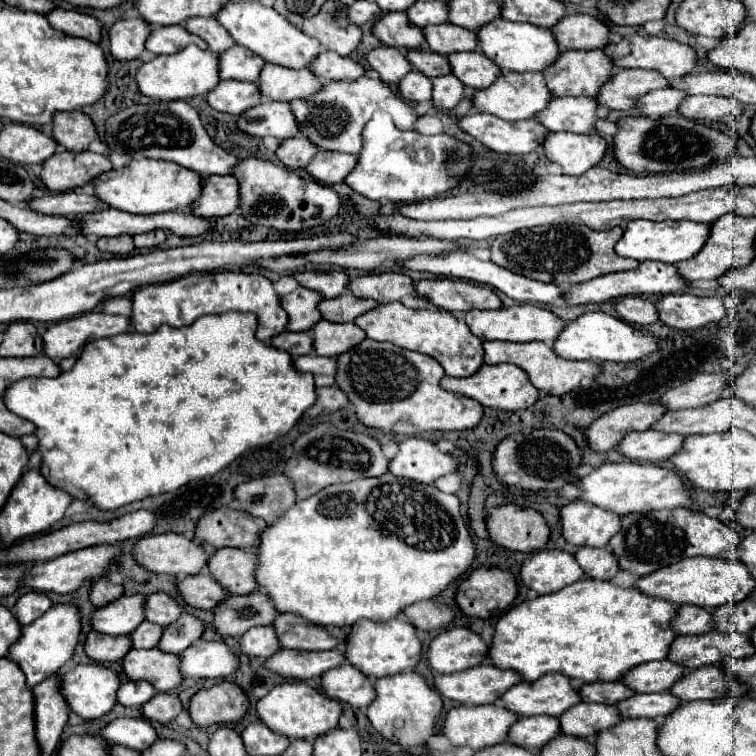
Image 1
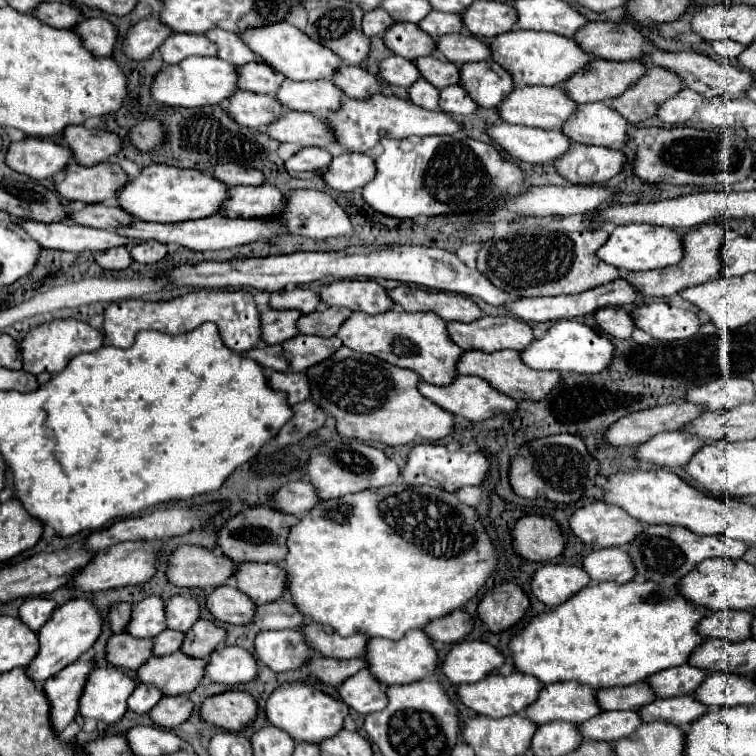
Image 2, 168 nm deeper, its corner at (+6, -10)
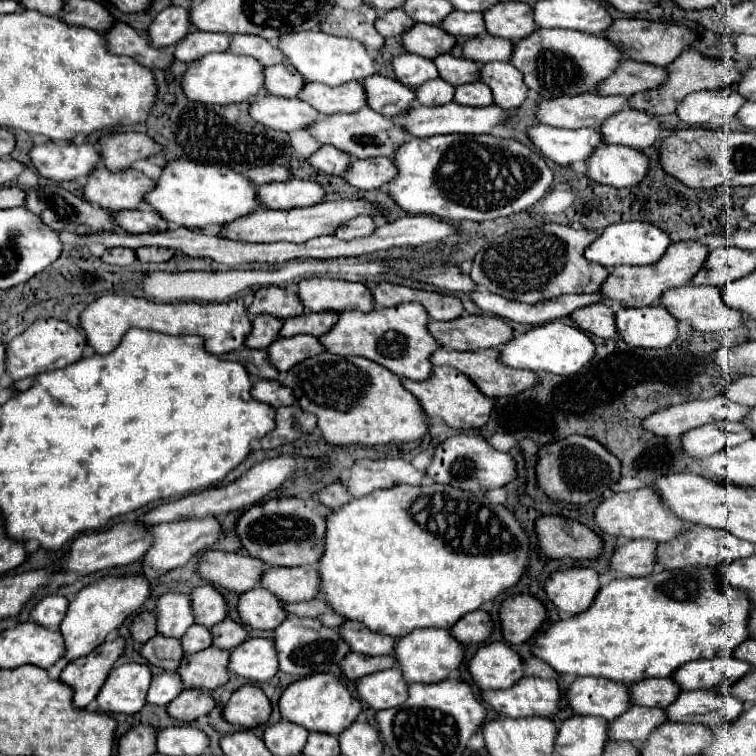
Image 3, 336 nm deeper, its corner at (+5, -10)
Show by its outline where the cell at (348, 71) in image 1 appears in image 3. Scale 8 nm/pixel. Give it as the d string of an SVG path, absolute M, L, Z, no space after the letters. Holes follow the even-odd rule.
M371 75L363 81L363 85L369 107L385 117L399 117L407 113L417 101L413 89L383 75Z

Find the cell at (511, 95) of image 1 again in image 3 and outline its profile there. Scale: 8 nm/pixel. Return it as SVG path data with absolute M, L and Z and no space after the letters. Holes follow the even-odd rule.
M583 93L573 97L557 97L557 99L541 101L537 117L541 123L553 127L597 129L605 119L609 119L613 113L623 109L631 109L627 97L623 95L605 97L595 93Z

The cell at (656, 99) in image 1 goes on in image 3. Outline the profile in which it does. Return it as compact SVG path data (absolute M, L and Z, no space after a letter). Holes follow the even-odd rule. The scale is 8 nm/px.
M723 87L713 91L697 91L687 95L677 107L677 115L687 125L705 125L711 119L737 121L737 111L747 99L735 87Z

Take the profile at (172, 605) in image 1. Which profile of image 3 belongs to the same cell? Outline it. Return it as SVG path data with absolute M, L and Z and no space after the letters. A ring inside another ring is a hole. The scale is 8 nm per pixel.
M201 585L191 593L193 599L193 611L199 625L213 627L215 623L223 621L227 617L227 599L213 587L213 585Z

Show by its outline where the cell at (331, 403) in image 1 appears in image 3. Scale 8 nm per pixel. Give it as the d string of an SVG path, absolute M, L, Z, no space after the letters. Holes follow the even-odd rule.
M299 405L279 407L275 415L275 429L259 439L261 449L275 449L285 443L297 441L301 435L311 433L315 429L317 419L311 413L301 411Z

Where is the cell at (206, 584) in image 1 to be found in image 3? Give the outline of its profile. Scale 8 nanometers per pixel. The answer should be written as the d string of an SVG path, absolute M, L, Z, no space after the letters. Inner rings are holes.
M255 587L239 597L239 615L253 629L275 629L287 615L283 603L265 587Z

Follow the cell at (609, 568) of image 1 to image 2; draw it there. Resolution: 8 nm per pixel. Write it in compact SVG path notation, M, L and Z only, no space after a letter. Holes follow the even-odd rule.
M610 547L588 553L584 557L582 569L590 575L594 583L602 581L626 583L634 577L634 567L624 547Z

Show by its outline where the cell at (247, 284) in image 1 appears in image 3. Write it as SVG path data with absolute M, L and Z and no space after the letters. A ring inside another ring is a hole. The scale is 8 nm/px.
M103 295L91 305L83 309L79 315L79 325L87 337L87 345L95 349L95 353L105 355L113 351L125 331L131 327L141 327L165 335L197 335L205 341L205 351L213 355L223 355L239 349L247 335L251 333L251 319L247 317L247 309L243 299L231 299L225 303L195 303L195 301L179 301L179 303L153 303L141 297L131 295Z

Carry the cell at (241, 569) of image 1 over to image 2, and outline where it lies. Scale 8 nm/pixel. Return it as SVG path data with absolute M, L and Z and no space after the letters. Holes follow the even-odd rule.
M240 563L232 579L256 605L272 603L284 595L284 571L278 563Z

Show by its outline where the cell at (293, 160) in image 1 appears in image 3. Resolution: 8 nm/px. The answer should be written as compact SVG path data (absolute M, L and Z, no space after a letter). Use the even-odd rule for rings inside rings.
M323 145L309 157L309 165L329 175L343 175L345 167L349 167L349 159L351 157L345 155L345 151L337 151L333 145Z

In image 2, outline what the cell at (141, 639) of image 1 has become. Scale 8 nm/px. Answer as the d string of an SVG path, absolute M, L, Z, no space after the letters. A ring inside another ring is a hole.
M166 629L160 635L156 635L156 639L152 641L152 643L156 643L156 647L152 647L152 651L156 651L156 657L176 653L180 649L180 645L182 645L182 639L184 639L184 633Z

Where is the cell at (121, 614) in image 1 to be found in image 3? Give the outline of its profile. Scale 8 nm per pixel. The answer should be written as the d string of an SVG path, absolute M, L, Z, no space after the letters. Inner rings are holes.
M167 593L157 601L159 611L159 633L167 637L183 637L185 631L195 623L191 597L187 593Z

